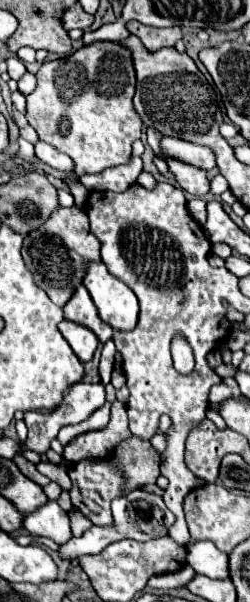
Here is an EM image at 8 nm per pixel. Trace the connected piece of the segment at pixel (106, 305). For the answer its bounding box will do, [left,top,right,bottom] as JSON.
[84,263,138,331]

